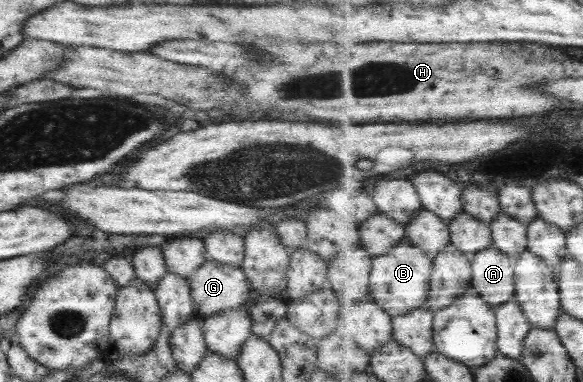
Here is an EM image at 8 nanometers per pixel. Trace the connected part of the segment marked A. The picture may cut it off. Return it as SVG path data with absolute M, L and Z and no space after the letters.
M495 244L479 252L473 262L473 287L480 291L483 299L487 300L496 310L510 302L517 294L516 258L512 258Z

